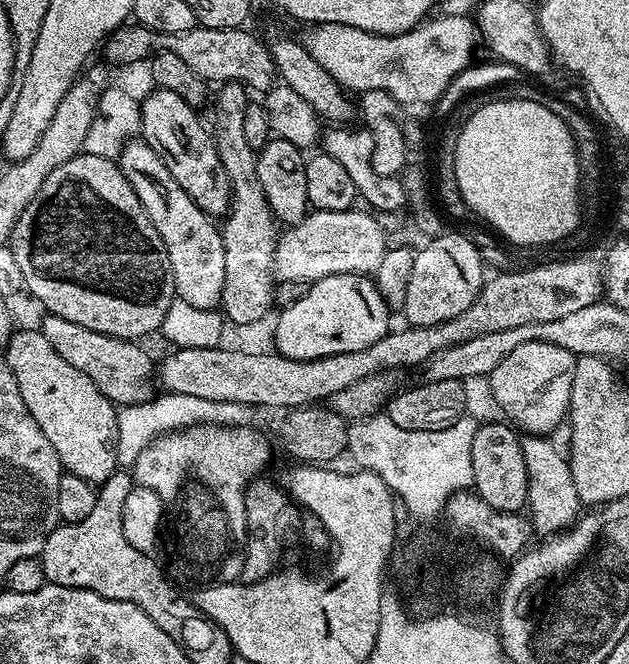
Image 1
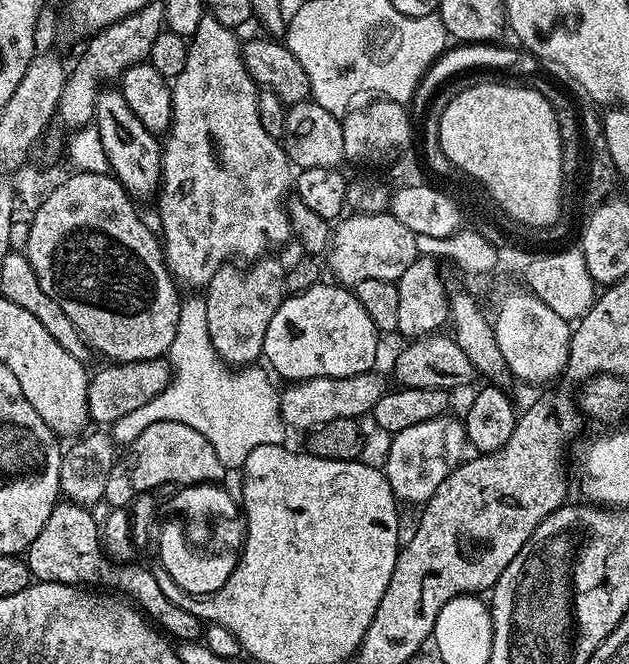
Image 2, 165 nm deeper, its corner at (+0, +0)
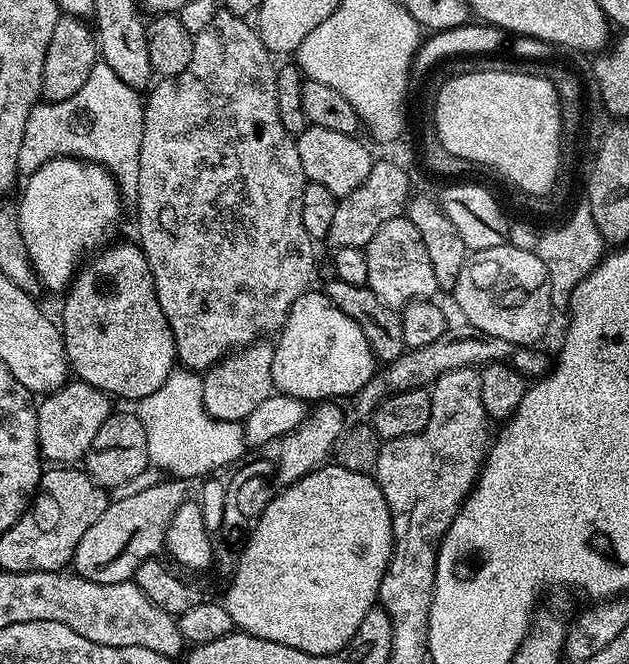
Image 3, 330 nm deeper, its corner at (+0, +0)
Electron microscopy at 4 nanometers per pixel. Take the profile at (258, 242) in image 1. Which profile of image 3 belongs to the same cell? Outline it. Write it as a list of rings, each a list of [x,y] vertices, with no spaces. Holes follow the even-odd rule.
[[[261,338],[246,348],[239,349],[224,357],[220,363],[203,373],[202,402],[215,420],[242,422],[261,402],[274,394],[272,367],[274,347],[267,339]]]

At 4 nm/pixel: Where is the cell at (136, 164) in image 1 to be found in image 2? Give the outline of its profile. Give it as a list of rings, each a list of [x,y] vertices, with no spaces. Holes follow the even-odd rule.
[[[108,86],[98,94],[94,127],[98,138],[102,140],[111,175],[115,176],[133,197],[148,196],[151,192],[153,195],[160,186],[162,144],[157,133],[146,130],[146,126],[138,122],[134,110],[130,110],[119,87]]]

